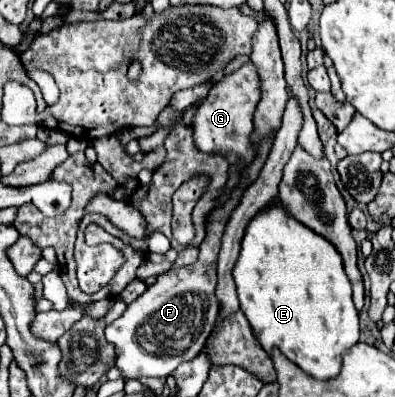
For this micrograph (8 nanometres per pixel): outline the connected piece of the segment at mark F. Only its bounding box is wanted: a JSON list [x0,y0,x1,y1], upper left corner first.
[105,186,243,380]

